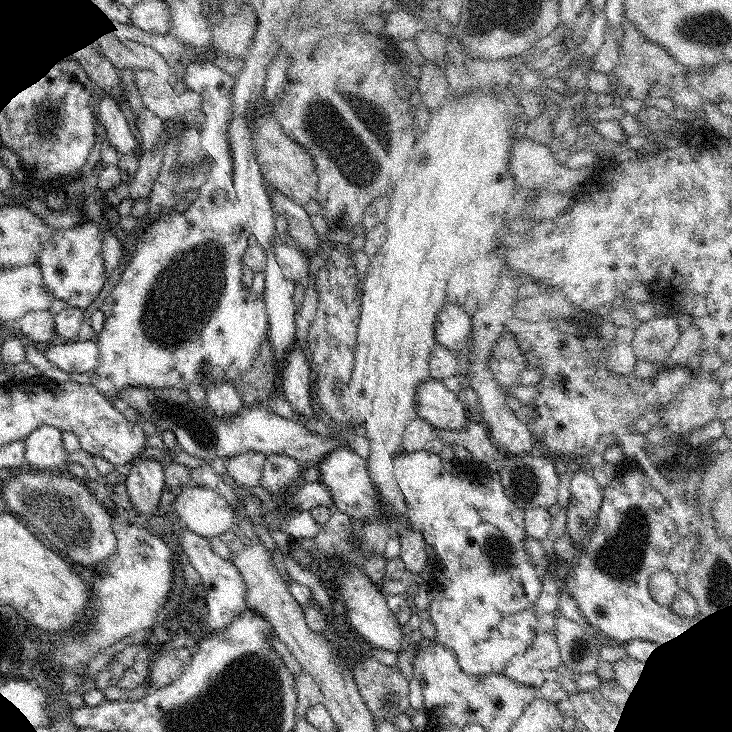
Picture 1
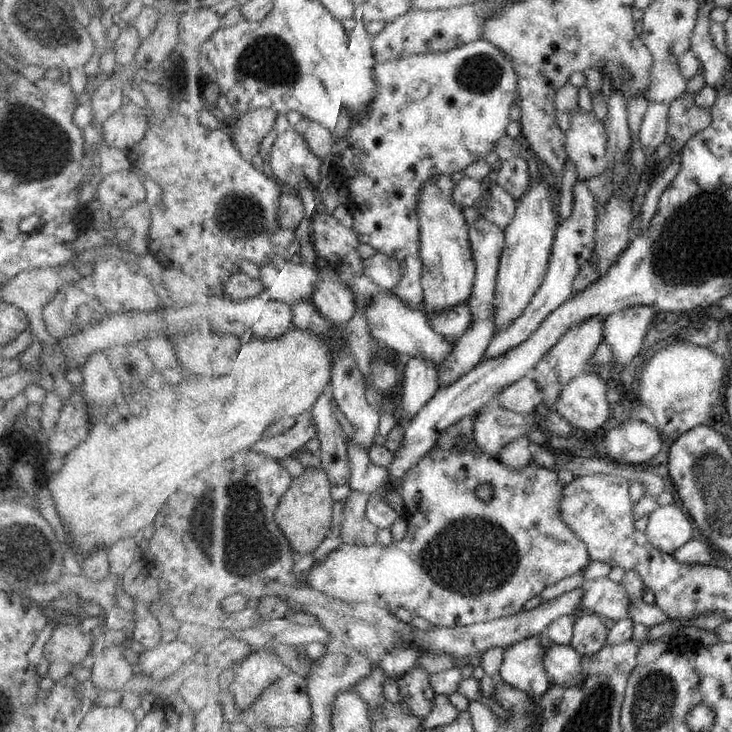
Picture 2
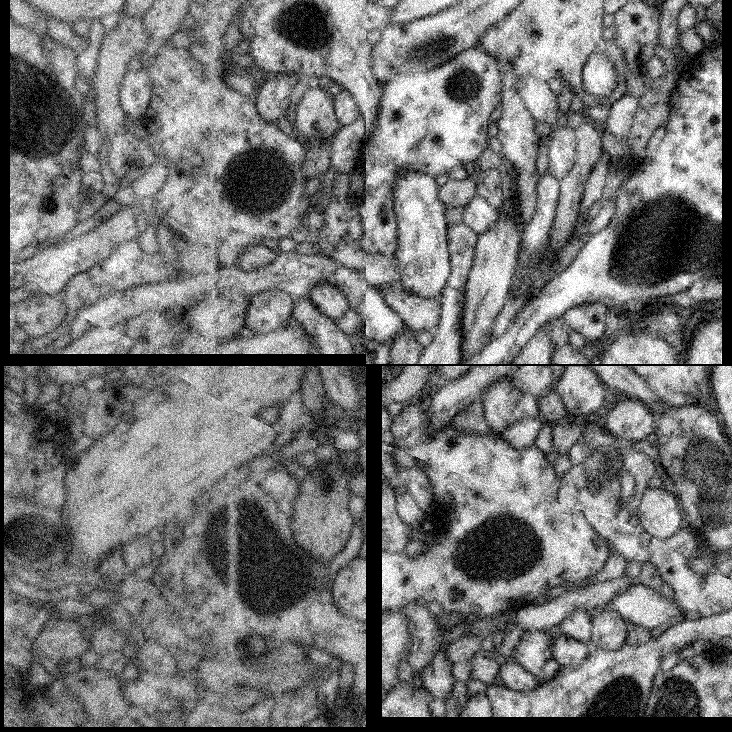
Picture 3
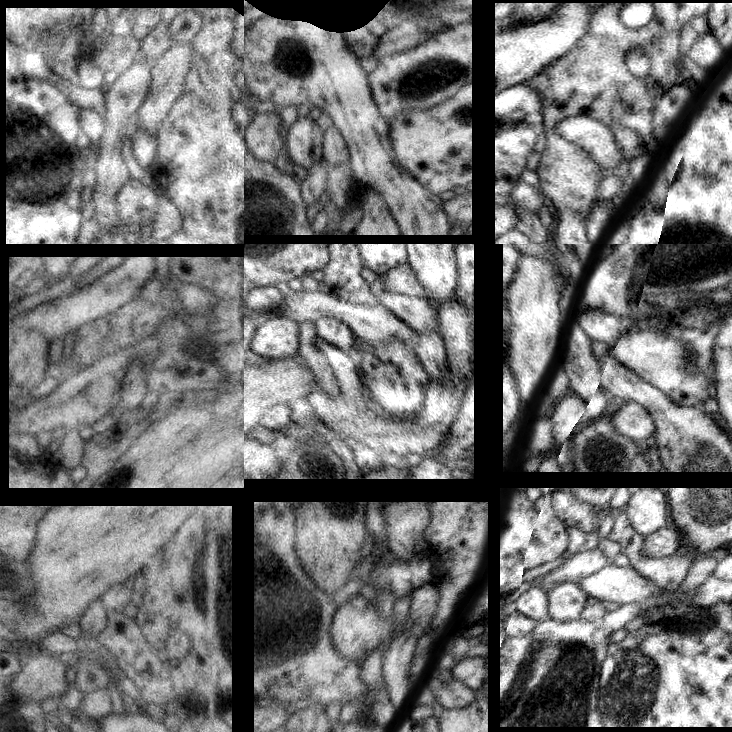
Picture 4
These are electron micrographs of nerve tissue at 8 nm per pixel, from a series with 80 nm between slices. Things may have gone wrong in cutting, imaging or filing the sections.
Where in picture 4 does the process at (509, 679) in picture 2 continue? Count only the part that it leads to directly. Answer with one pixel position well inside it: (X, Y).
(475, 672)

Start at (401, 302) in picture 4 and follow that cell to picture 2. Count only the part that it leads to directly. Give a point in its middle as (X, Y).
(456, 321)

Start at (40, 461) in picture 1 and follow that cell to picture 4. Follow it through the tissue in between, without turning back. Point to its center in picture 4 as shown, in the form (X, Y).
(648, 507)

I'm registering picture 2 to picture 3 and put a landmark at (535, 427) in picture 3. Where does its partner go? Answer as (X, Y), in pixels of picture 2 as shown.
(530, 442)

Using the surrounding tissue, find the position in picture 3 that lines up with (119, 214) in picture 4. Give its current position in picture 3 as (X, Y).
(113, 167)

